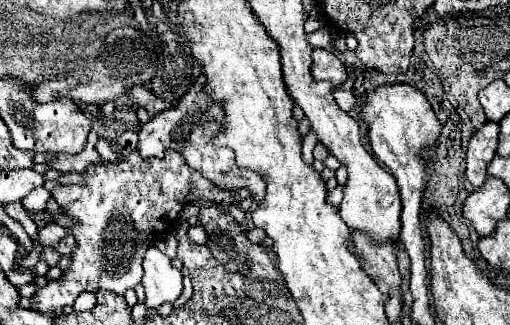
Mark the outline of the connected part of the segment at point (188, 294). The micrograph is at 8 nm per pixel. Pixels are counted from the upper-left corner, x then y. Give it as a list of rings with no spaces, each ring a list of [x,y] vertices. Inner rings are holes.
[[[184,276],[183,285],[183,294],[173,303],[174,308],[182,307],[192,297],[193,286],[189,276]]]

